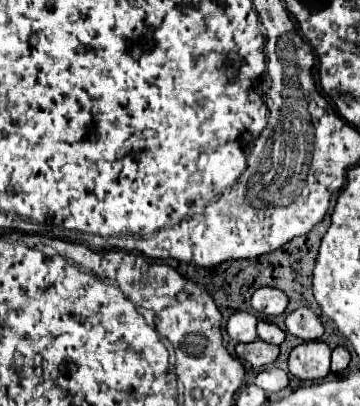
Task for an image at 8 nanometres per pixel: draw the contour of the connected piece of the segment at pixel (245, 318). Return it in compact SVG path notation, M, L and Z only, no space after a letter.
M236 311L230 315L230 319L226 323L226 331L228 331L230 339L236 343L250 343L250 341L258 339L256 323L258 323L258 319L252 313Z

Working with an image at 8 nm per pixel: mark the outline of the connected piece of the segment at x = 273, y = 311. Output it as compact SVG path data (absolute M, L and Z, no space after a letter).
M260 287L254 291L252 295L252 307L258 313L270 315L270 317L278 317L284 313L288 305L288 297L284 291L276 289L276 287Z

